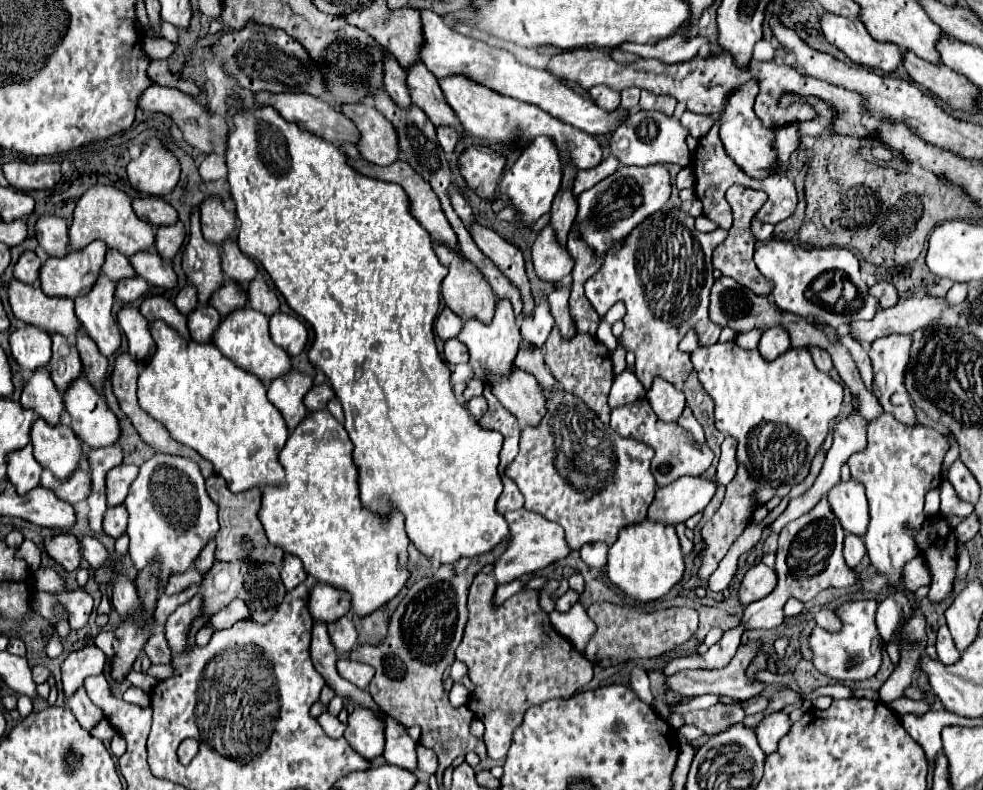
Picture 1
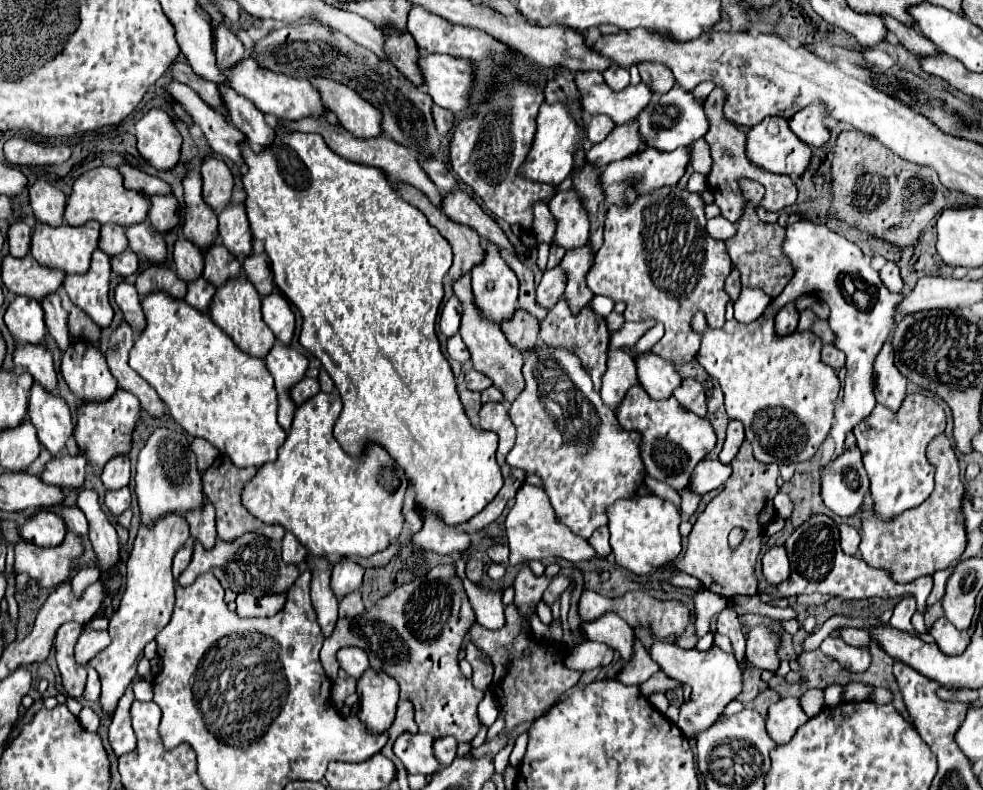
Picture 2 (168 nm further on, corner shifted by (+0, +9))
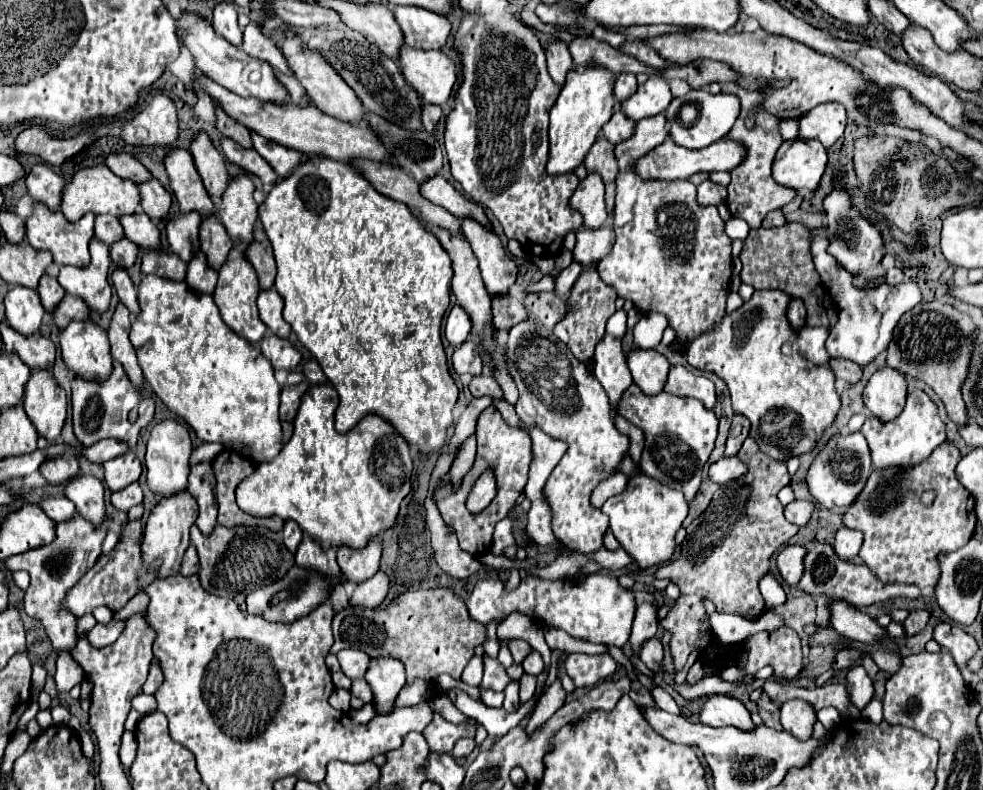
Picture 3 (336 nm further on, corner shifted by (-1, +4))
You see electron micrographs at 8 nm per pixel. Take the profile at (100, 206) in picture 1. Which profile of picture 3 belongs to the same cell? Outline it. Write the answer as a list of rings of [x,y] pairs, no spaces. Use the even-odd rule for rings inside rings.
[[[96,165],[96,167],[88,167],[88,169],[80,169],[72,181],[64,187],[62,193],[62,205],[60,211],[64,213],[64,217],[72,223],[76,223],[80,217],[84,217],[88,211],[94,215],[114,215],[114,217],[122,217],[122,215],[132,215],[136,213],[136,207],[140,205],[140,191],[132,181],[120,179],[116,177],[106,165]]]

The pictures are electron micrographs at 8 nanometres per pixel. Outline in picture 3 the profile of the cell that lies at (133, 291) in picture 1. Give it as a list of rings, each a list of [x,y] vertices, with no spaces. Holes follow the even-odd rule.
[[[124,237],[124,241],[118,241],[110,247],[110,257],[112,257],[116,267],[130,269],[138,257],[138,247]]]

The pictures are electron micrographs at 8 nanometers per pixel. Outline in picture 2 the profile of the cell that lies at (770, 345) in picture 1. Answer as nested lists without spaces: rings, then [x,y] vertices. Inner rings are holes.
[[[789,302],[787,306],[783,306],[775,318],[775,330],[777,334],[785,336],[785,334],[793,334],[797,330],[799,324],[799,310],[795,306],[795,302]]]

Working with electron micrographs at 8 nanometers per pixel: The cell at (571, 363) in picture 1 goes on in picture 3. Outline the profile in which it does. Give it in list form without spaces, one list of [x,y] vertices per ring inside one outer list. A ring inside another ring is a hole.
[[[590,269],[590,273],[582,273],[578,277],[578,281],[574,283],[574,287],[570,291],[570,297],[566,301],[568,315],[564,315],[564,319],[556,323],[554,337],[558,337],[562,343],[566,343],[568,349],[574,353],[574,357],[578,361],[582,361],[582,363],[592,361],[594,359],[594,349],[604,335],[606,321],[616,311],[614,303],[616,303],[614,289],[610,289],[608,285],[602,285],[596,269]]]

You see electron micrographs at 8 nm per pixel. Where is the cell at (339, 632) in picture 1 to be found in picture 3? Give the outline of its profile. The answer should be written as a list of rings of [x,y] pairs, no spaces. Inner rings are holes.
[[[378,571],[372,579],[356,585],[356,589],[352,591],[352,597],[350,597],[350,605],[352,607],[378,607],[386,593],[388,593],[388,577],[386,573]]]

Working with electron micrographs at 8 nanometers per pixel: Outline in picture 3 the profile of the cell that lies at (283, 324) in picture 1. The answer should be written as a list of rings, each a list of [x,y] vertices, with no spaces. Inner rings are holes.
[[[276,289],[260,291],[260,295],[258,295],[260,319],[266,323],[266,327],[270,329],[270,333],[274,333],[276,337],[288,339],[290,333],[292,333],[292,327],[282,319],[282,307],[284,307],[284,301],[278,295]]]

